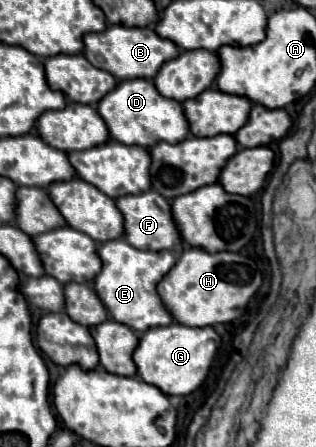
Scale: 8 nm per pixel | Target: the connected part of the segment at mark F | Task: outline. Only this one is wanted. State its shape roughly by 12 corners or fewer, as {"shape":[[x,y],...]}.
{"shape":[[145,191],[115,199],[135,249],[173,249],[181,239],[169,201]]}

